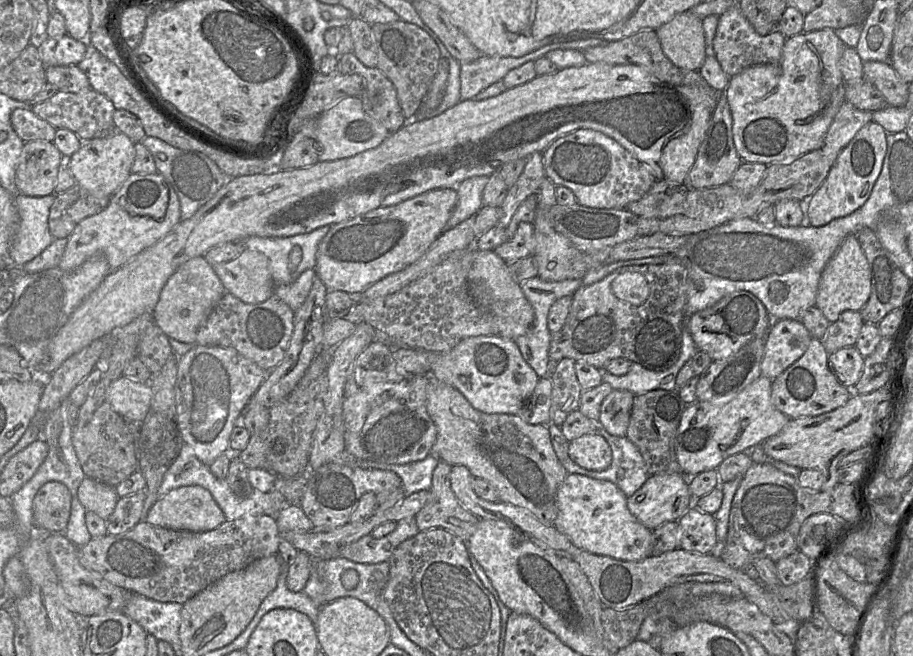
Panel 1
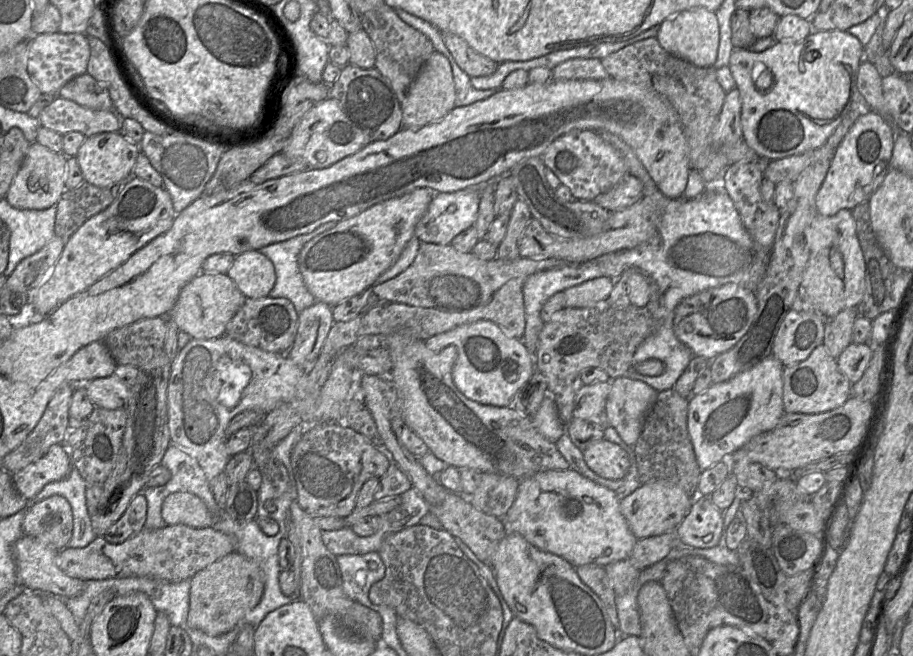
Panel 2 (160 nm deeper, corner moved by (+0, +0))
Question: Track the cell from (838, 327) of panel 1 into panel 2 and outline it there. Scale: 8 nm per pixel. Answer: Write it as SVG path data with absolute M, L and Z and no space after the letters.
M845 309L834 317L826 318L823 344L835 359L853 343L852 329L857 316L856 309Z

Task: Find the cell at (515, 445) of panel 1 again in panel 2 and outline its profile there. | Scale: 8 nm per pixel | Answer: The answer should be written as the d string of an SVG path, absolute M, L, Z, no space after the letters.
M395 332L382 337L381 347L389 352L392 360L392 369L387 377L397 390L406 427L419 436L438 459L457 469L469 468L480 473L495 473L518 481L541 471L570 469L556 445L537 431L531 418L519 413L513 406L483 405L468 399L459 391L452 378L457 359L457 349L454 346L436 353L428 349L423 340L411 334Z

